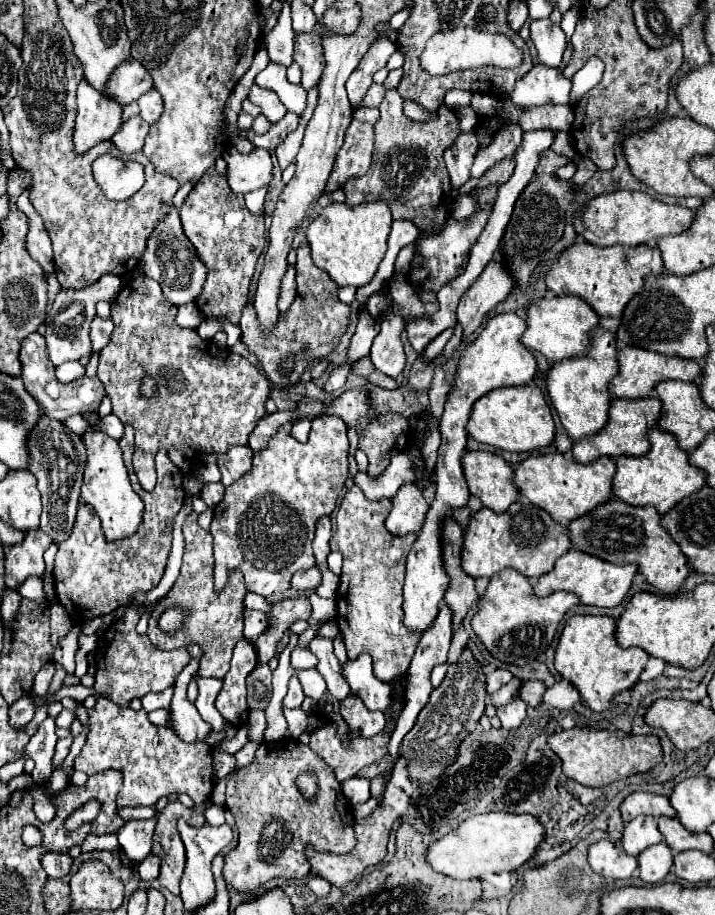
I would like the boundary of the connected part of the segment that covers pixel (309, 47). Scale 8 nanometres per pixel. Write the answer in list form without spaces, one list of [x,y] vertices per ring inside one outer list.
[[[317,27],[317,31],[313,31],[309,35],[297,35],[295,43],[297,43],[297,47],[295,47],[293,59],[301,65],[301,71],[303,71],[301,85],[305,91],[309,91],[309,89],[317,87],[321,73],[325,69],[319,27]]]

